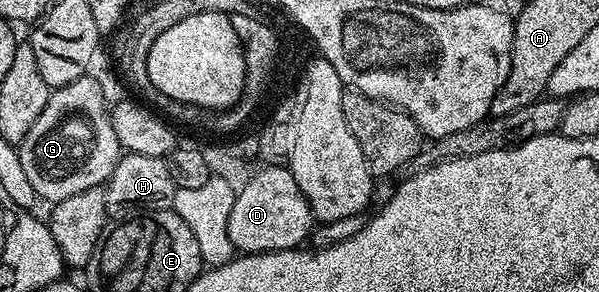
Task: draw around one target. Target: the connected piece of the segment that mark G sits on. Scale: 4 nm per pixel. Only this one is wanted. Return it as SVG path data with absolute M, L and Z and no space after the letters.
M83 77L50 92L44 113L36 117L36 125L28 129L28 137L17 144L20 162L32 189L51 204L64 197L84 193L84 189L102 187L110 178L120 158L116 129L112 129L111 108L106 107L102 87L91 77Z

